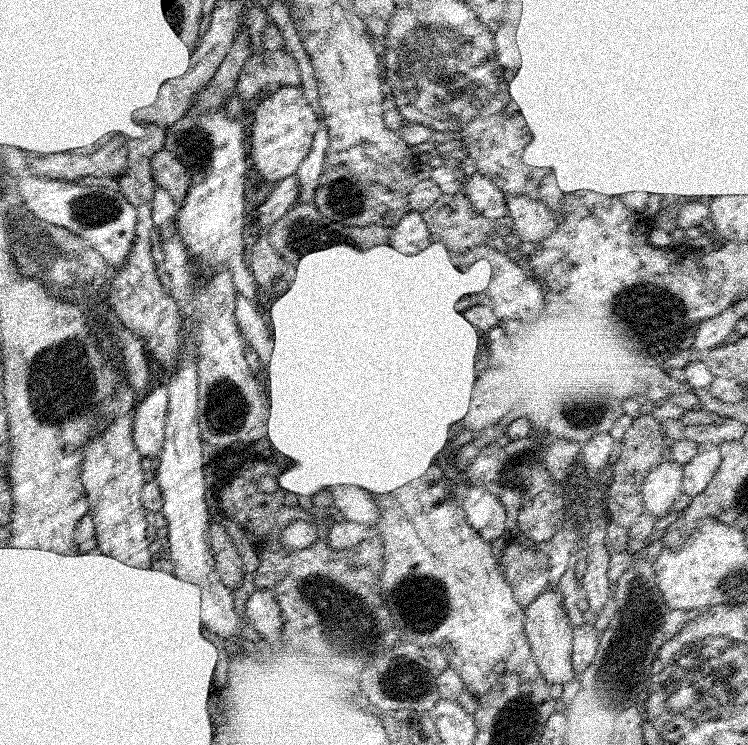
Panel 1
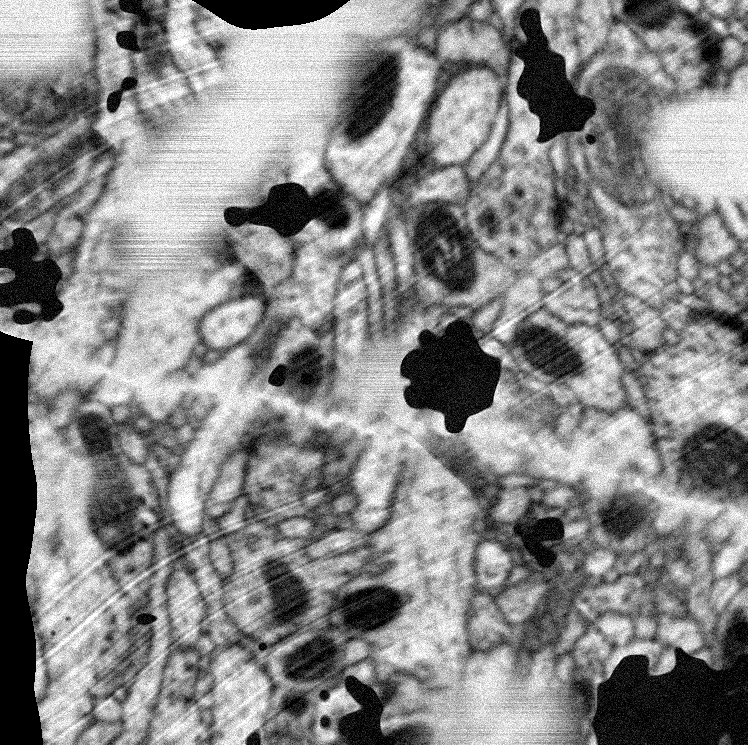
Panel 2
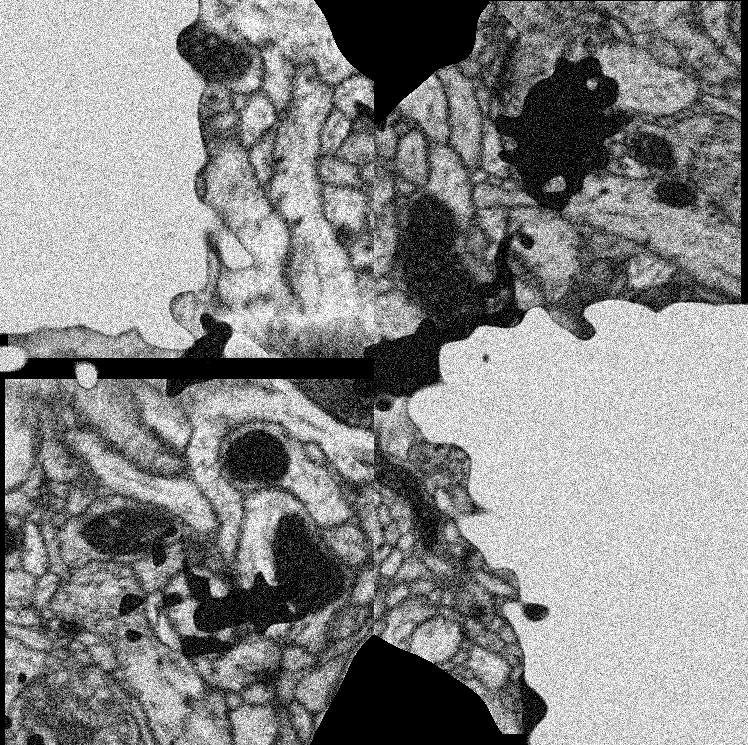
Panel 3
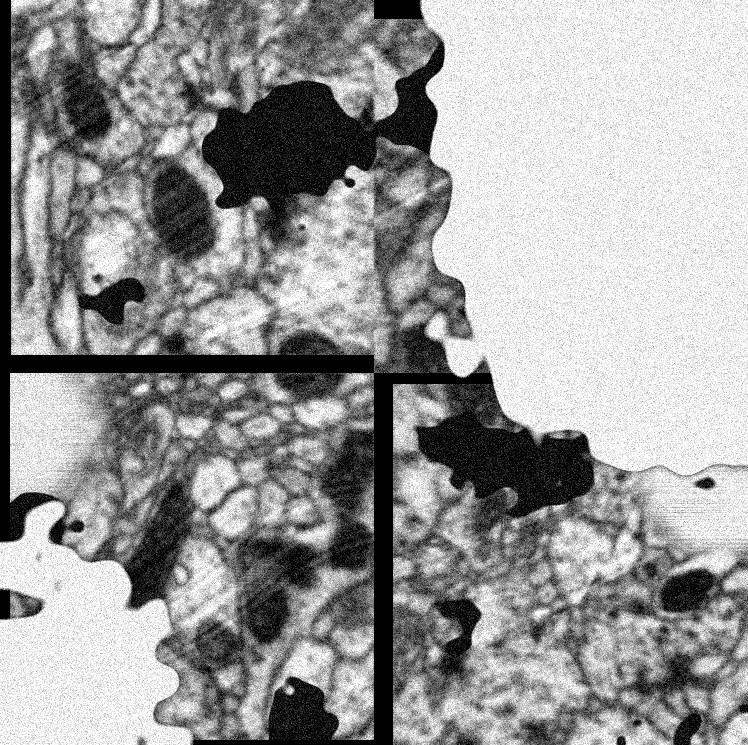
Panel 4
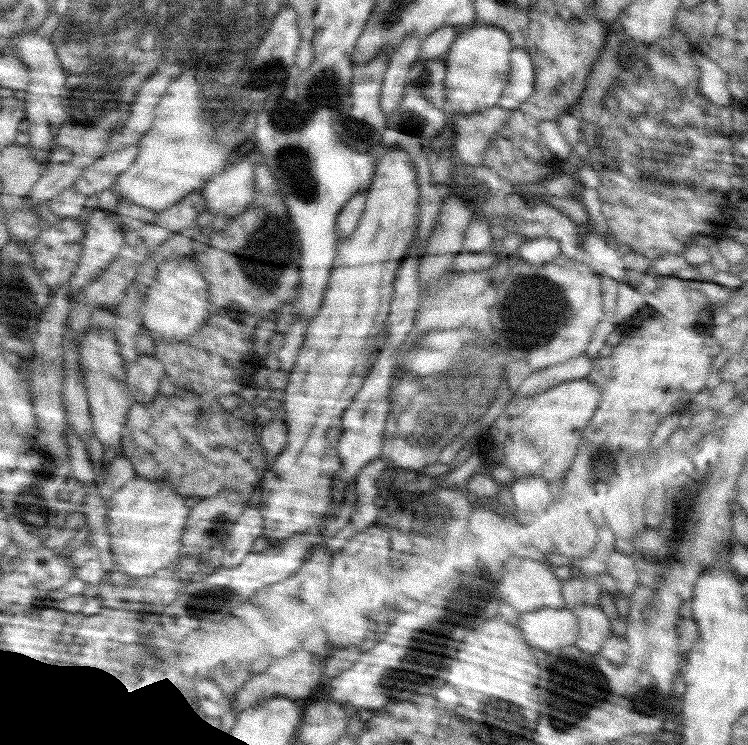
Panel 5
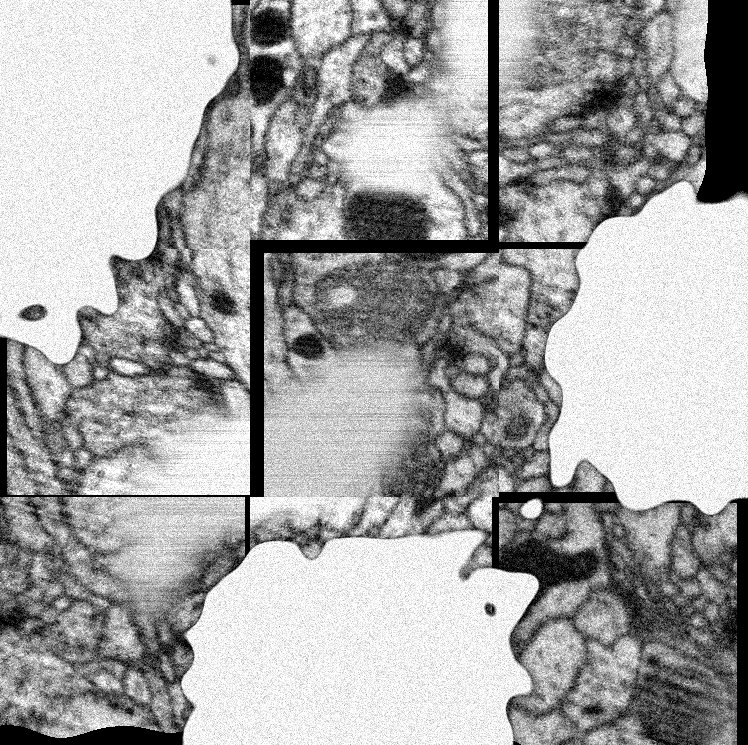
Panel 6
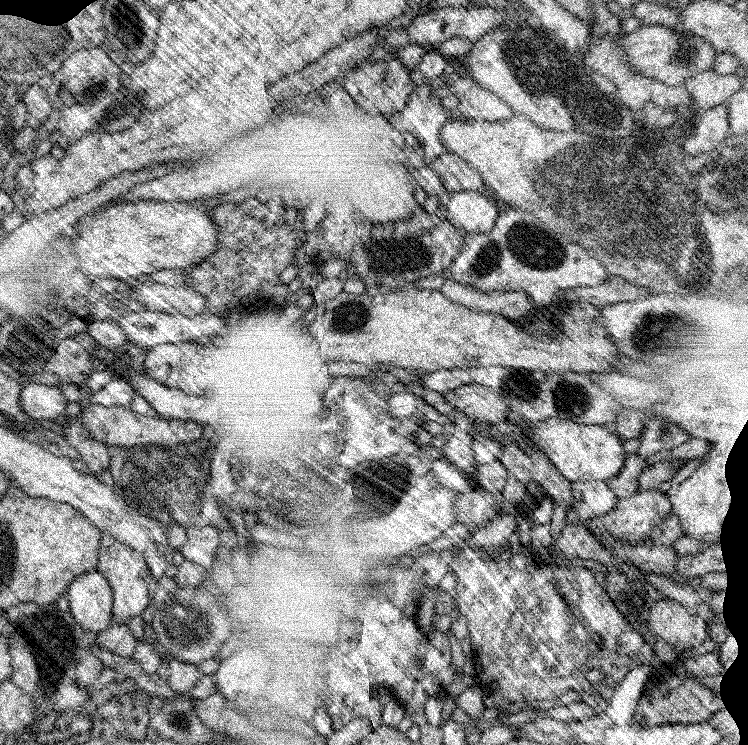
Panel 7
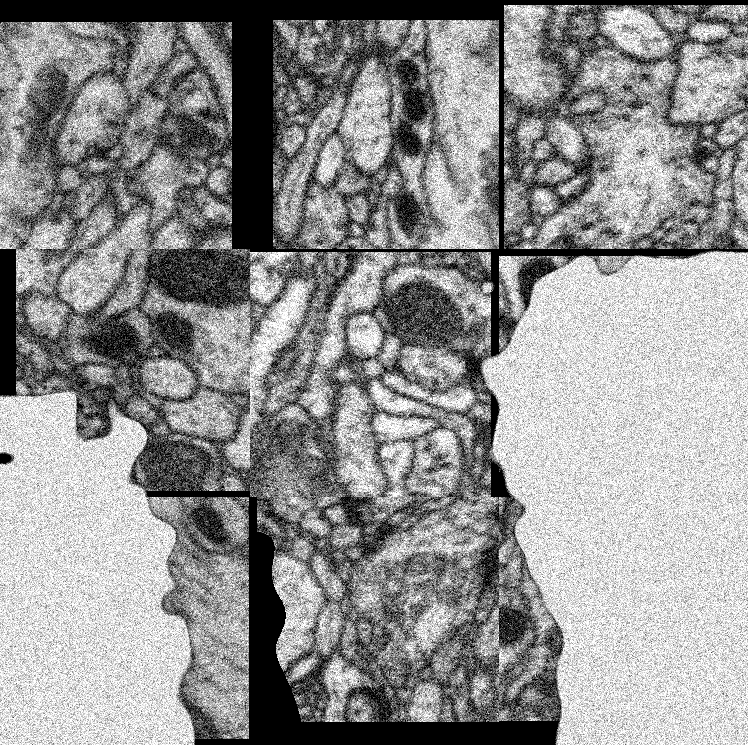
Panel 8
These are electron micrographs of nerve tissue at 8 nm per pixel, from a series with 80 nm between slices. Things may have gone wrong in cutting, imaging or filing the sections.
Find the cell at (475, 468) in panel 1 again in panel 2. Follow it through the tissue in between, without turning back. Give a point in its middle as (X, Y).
(511, 505)

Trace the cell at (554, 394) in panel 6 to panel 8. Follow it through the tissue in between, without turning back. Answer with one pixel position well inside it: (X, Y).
(634, 28)

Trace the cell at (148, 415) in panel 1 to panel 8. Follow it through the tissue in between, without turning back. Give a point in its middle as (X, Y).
(47, 241)

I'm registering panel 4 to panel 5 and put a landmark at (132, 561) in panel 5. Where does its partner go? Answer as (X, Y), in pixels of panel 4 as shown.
(580, 586)

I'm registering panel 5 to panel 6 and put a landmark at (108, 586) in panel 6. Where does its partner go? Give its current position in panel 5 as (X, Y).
(133, 599)

